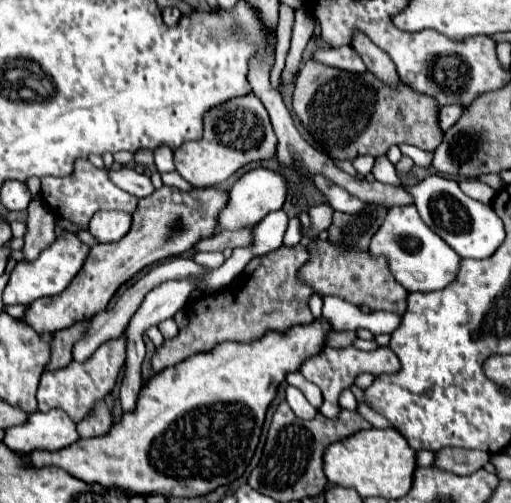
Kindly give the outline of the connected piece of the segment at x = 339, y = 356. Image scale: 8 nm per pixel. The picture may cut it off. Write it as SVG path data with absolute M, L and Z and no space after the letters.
M325 347L319 355L307 359L305 365L301 365L301 373L305 375L305 379L309 379L311 383L315 383L321 389L323 405L319 407L319 413L329 419L335 419L339 415L339 411L341 411L339 395L341 395L341 391L349 389L355 383L357 375L361 375L361 373L373 373L373 375L397 373L399 369L401 369L401 363L389 347L379 347L375 351L359 351L355 347L347 347L347 349Z

